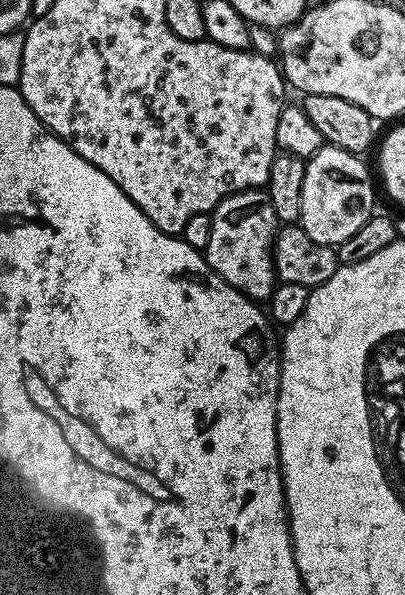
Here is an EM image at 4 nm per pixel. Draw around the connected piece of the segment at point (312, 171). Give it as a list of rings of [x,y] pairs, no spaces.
[[[326,144],[312,158],[306,159],[307,171],[305,184],[301,188],[301,216],[298,225],[309,232],[309,237],[317,240],[317,244],[337,248],[349,240],[349,236],[353,236],[361,224],[371,219],[376,209],[375,186],[371,183],[371,174],[363,161],[360,155]]]

